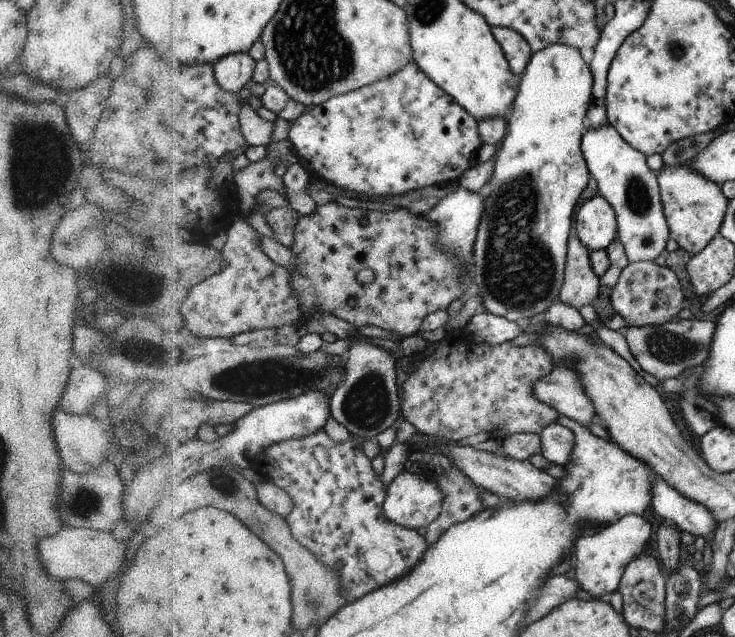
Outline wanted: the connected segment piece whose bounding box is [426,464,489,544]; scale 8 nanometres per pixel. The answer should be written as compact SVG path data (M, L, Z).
M451 464L448 472L430 474L429 479L436 480L445 499L439 518L426 527L428 544L435 543L456 524L467 523L484 510L489 510L482 500L485 488L470 480L456 464Z

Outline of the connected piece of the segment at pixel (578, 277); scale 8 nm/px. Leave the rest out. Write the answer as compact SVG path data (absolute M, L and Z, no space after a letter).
M572 235L568 243L567 279L563 282L558 301L580 310L591 304L600 294L600 277L591 262L591 252Z

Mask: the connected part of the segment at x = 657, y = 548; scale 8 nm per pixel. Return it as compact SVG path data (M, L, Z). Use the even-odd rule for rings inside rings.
M662 524L656 530L654 552L663 563L666 573L674 572L680 563L680 529L672 524Z

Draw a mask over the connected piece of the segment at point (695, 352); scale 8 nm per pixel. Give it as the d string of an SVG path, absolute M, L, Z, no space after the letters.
M682 319L679 321L662 322L658 326L648 324L642 328L628 326L623 330L628 344L628 352L645 376L654 376L659 381L678 378L686 370L702 366L710 356L710 344L716 325L710 320Z

